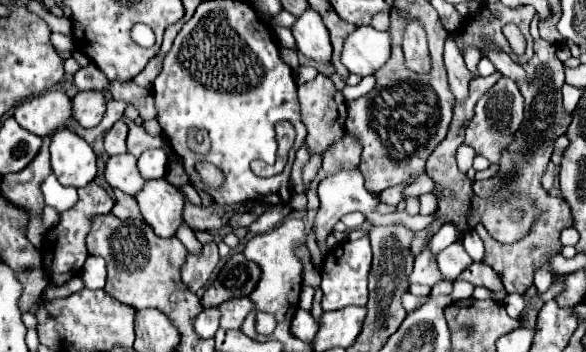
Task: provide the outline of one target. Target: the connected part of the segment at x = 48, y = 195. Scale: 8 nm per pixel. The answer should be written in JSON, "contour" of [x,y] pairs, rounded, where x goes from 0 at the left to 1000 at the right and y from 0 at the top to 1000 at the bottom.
{"contour":[[[87,494],[73,523],[70,523],[70,545],[77,563],[77,580],[94,591],[101,608],[108,608],[111,597],[118,597],[121,585],[128,585],[131,563],[131,534],[114,534],[104,528],[101,511],[94,506],[94,494]]]}

